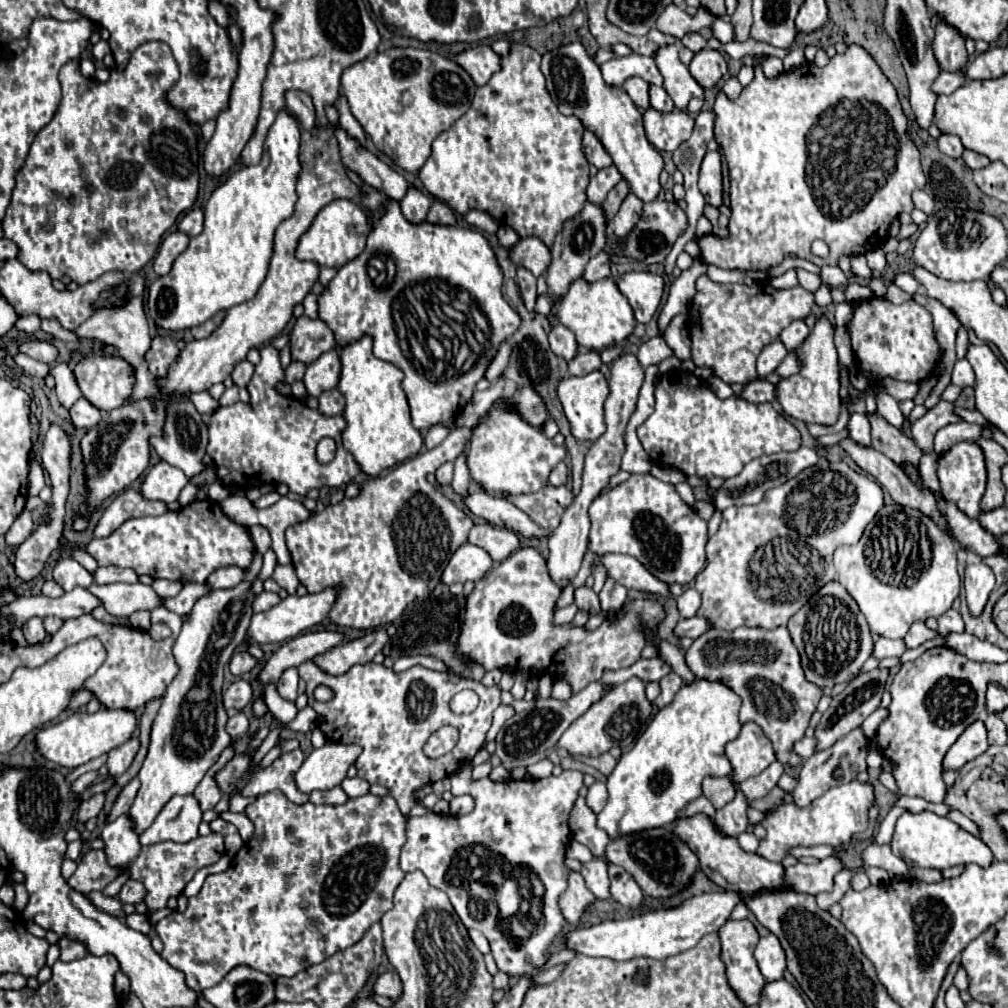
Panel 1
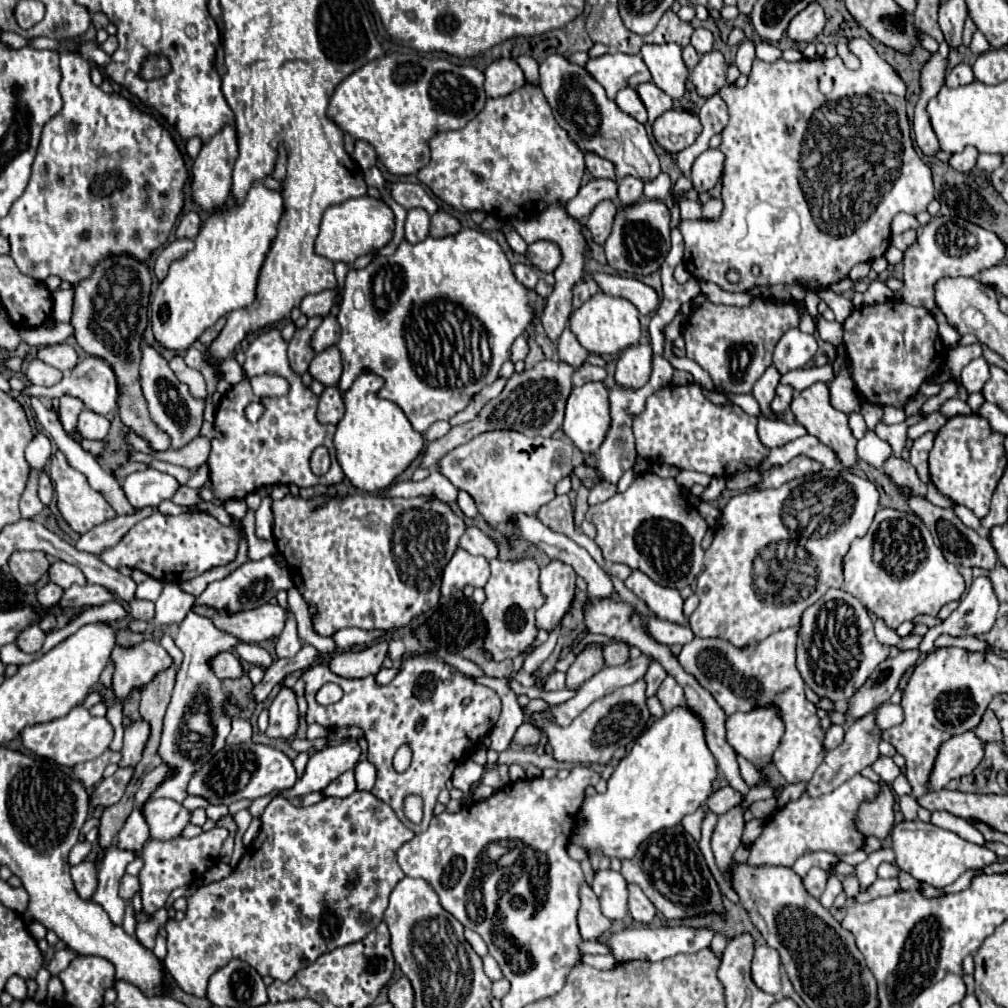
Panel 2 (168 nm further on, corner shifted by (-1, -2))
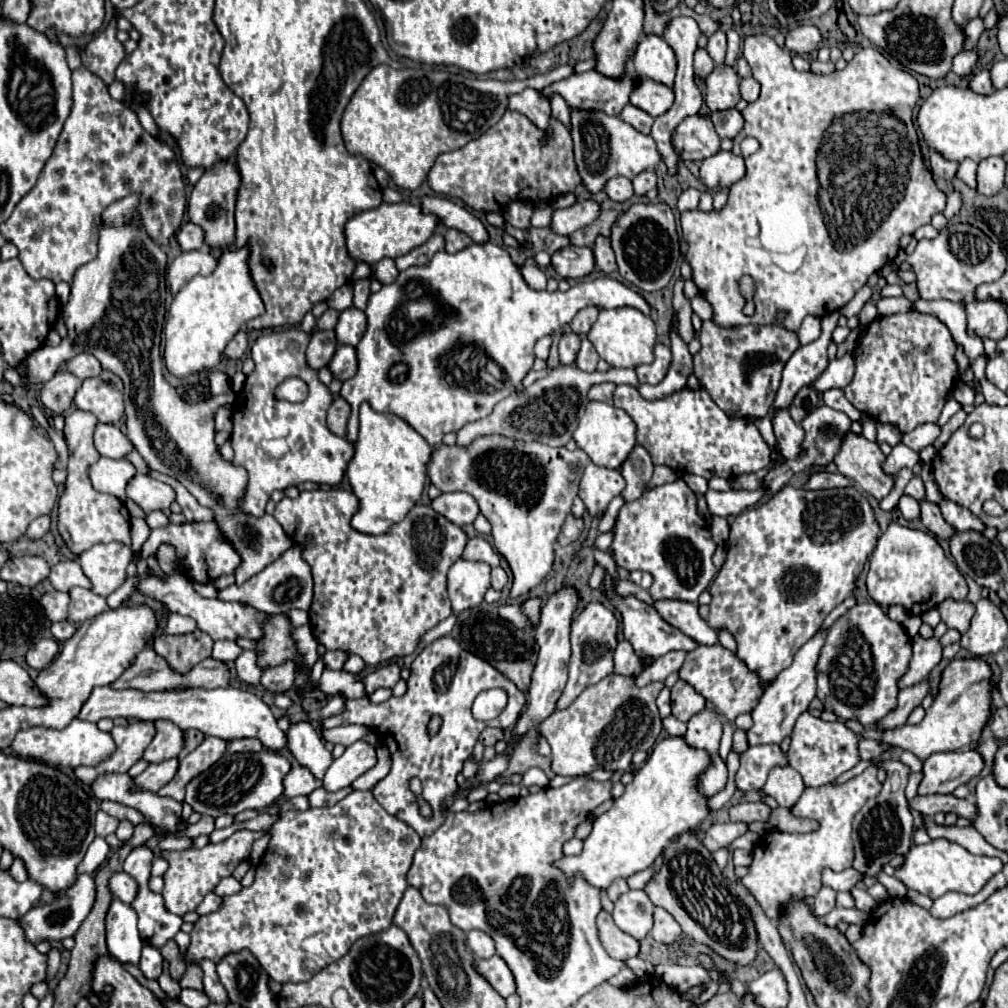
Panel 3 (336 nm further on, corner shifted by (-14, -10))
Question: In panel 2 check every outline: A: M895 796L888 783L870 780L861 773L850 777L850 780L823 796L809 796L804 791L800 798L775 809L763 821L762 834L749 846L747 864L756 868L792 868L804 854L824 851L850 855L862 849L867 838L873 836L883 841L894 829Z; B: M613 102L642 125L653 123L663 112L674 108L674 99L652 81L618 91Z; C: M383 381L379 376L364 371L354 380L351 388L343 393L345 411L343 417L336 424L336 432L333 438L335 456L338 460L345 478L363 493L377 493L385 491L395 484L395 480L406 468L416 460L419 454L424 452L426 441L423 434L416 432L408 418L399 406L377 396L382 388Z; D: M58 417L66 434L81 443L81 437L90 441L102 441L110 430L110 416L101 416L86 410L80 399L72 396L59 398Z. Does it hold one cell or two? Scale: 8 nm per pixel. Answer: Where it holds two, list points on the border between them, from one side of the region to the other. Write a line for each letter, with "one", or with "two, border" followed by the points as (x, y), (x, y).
A: two, border (881, 782), (878, 793), (871, 799), (865, 800), (853, 814), (852, 825), (864, 839)
B: two, border (635, 88), (635, 92), (646, 110), (646, 117), (649, 121)
C: one
D: two, border (85, 409), (78, 415), (76, 421), (76, 428), (81, 436)

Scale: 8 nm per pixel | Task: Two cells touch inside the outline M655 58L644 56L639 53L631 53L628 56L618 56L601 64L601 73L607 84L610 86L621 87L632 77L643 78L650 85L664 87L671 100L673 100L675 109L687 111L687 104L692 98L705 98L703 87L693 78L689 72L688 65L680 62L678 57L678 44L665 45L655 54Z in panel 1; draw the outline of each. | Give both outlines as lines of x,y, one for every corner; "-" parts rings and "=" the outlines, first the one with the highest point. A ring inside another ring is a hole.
677,43
661,47
655,56
664,78
663,87
673,100
675,109
687,111
687,104
692,98
705,98
703,87
693,78
688,65
680,62
=
639,53
618,56
601,64
601,73
607,84
621,87
632,77
643,78
650,85
663,87
664,78
655,59

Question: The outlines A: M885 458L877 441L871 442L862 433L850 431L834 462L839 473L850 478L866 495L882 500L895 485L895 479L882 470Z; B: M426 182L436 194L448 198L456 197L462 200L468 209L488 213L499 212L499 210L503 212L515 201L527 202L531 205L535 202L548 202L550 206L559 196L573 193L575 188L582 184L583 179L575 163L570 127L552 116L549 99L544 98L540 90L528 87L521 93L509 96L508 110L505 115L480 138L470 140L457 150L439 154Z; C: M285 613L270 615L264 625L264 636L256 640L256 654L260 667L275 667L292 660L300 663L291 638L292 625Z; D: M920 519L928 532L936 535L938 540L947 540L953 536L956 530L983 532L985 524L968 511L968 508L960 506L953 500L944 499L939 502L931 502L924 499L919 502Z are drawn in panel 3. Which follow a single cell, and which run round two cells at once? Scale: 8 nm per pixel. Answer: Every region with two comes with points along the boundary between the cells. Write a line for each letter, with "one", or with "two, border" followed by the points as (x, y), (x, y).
A: one
B: two, border (508, 109), (522, 113), (536, 126), (542, 128), (546, 126), (551, 115)
C: one
D: two, border (938, 505), (942, 517), (955, 531)

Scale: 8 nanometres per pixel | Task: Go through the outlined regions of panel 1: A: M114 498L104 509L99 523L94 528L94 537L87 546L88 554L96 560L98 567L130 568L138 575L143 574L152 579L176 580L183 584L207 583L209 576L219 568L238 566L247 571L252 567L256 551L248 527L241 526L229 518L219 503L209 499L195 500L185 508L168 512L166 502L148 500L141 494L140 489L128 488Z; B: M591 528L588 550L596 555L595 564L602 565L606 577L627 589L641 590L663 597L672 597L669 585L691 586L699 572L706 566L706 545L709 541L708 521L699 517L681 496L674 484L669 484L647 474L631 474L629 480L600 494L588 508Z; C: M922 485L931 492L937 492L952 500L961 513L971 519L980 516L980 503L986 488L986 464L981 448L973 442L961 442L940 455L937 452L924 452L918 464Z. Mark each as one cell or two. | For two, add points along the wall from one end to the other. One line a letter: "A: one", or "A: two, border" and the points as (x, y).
A: two, border (168, 512), (159, 515), (131, 517), (123, 521), (109, 535), (94, 537)
B: two, border (596, 556), (610, 552), (632, 555), (646, 569), (668, 585)
C: two, border (940, 455), (936, 469), (940, 492)

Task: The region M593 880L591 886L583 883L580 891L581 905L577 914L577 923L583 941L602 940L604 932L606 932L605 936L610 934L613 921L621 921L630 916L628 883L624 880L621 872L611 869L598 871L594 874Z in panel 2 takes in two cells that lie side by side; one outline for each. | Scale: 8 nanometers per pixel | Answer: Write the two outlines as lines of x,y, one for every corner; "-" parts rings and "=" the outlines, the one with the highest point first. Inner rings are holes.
611,869
598,871
593,880
591,888
598,897
601,912
606,919
621,921
629,917
628,883
622,873
=
587,883
581,886
580,900
577,923
583,941
602,940
604,932
606,932
605,936
610,934
613,921
606,919
606,916
602,914
598,897

